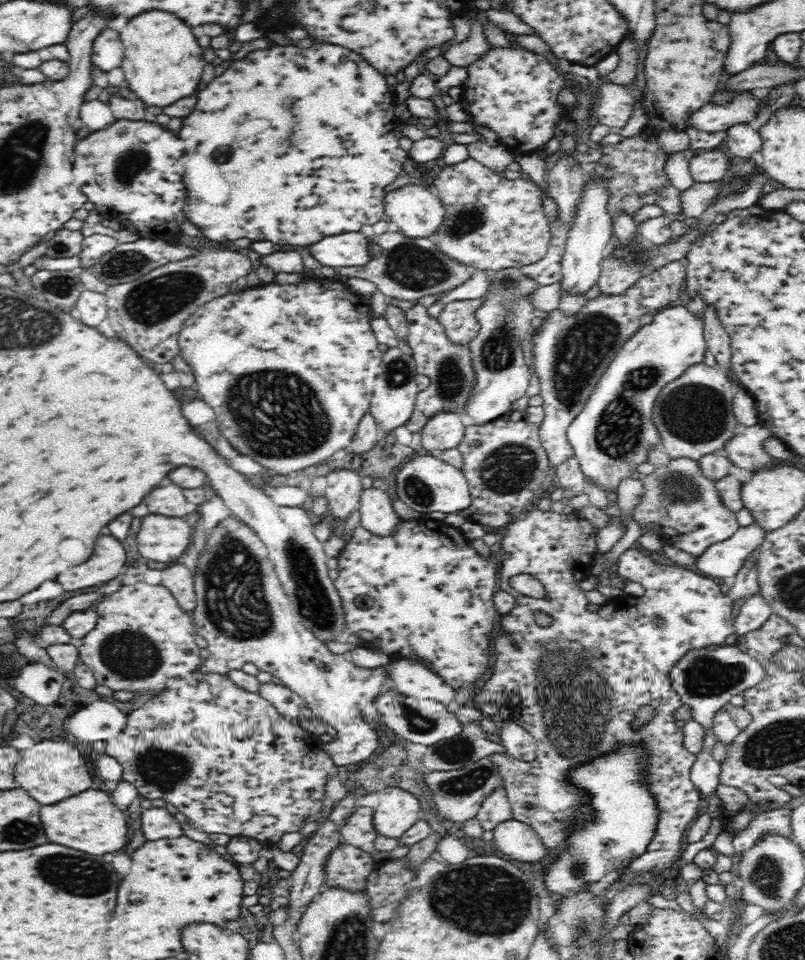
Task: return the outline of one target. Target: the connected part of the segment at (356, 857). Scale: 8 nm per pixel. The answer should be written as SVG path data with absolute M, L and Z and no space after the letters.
M338 843L324 865L324 885L350 893L367 891L367 878L376 862L370 854L348 843Z

